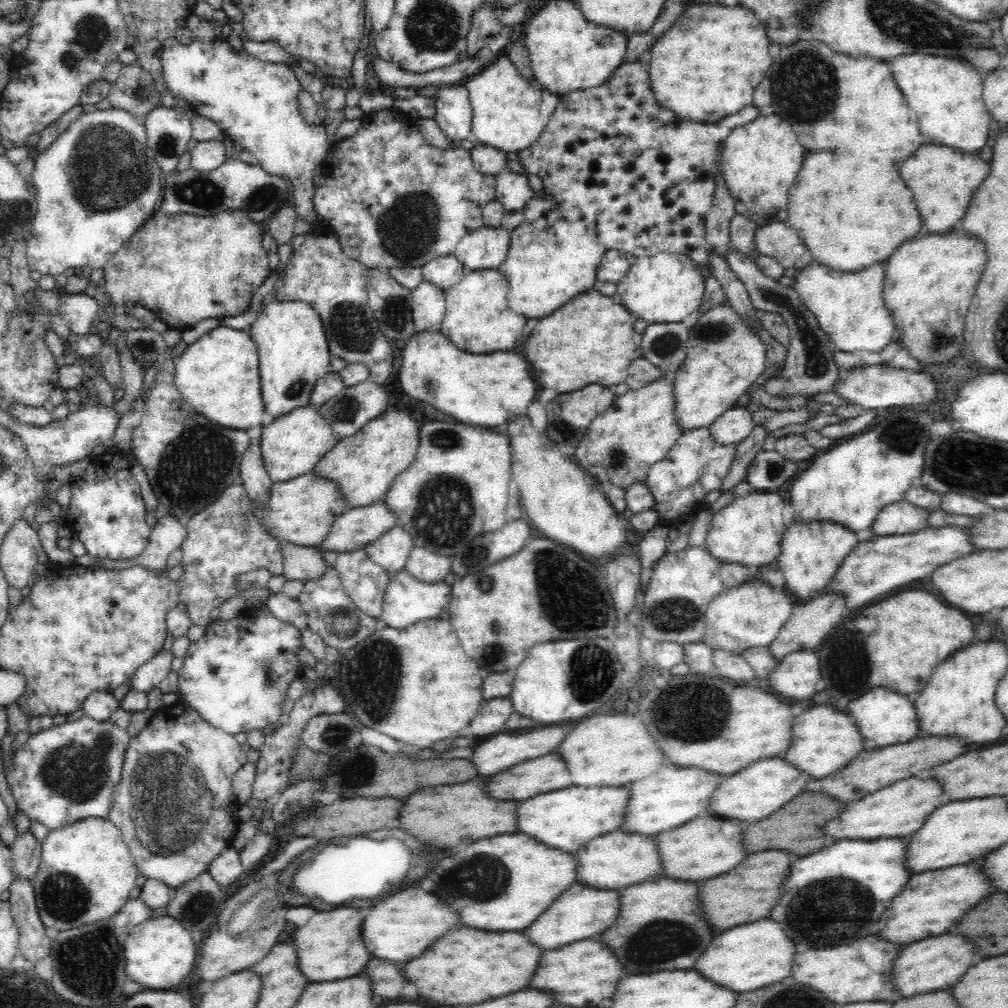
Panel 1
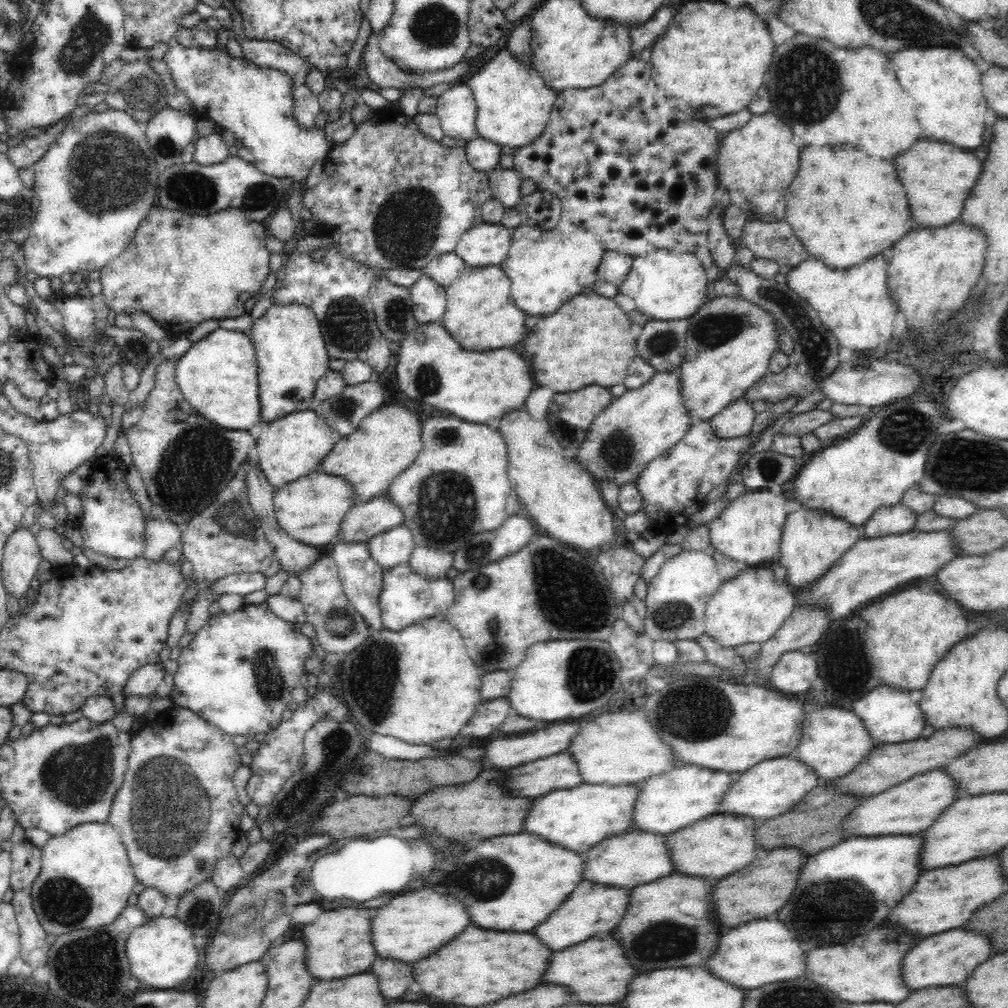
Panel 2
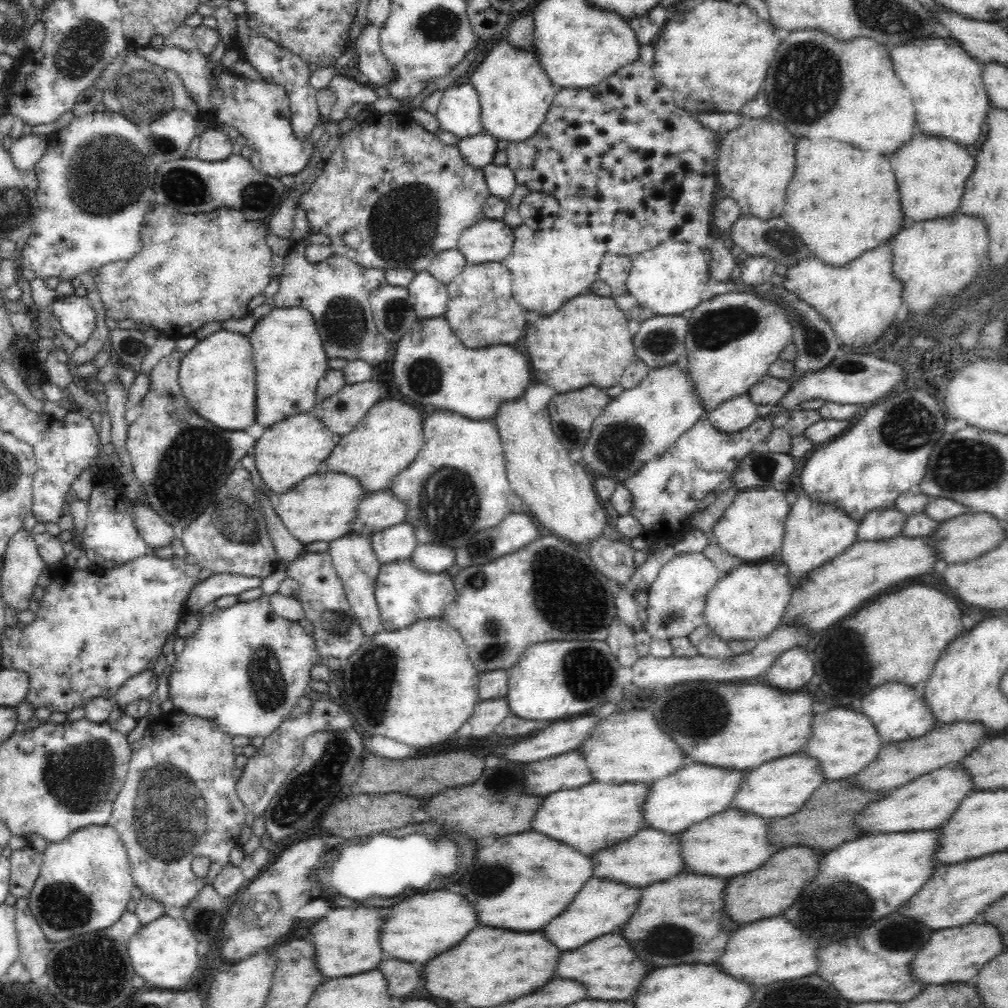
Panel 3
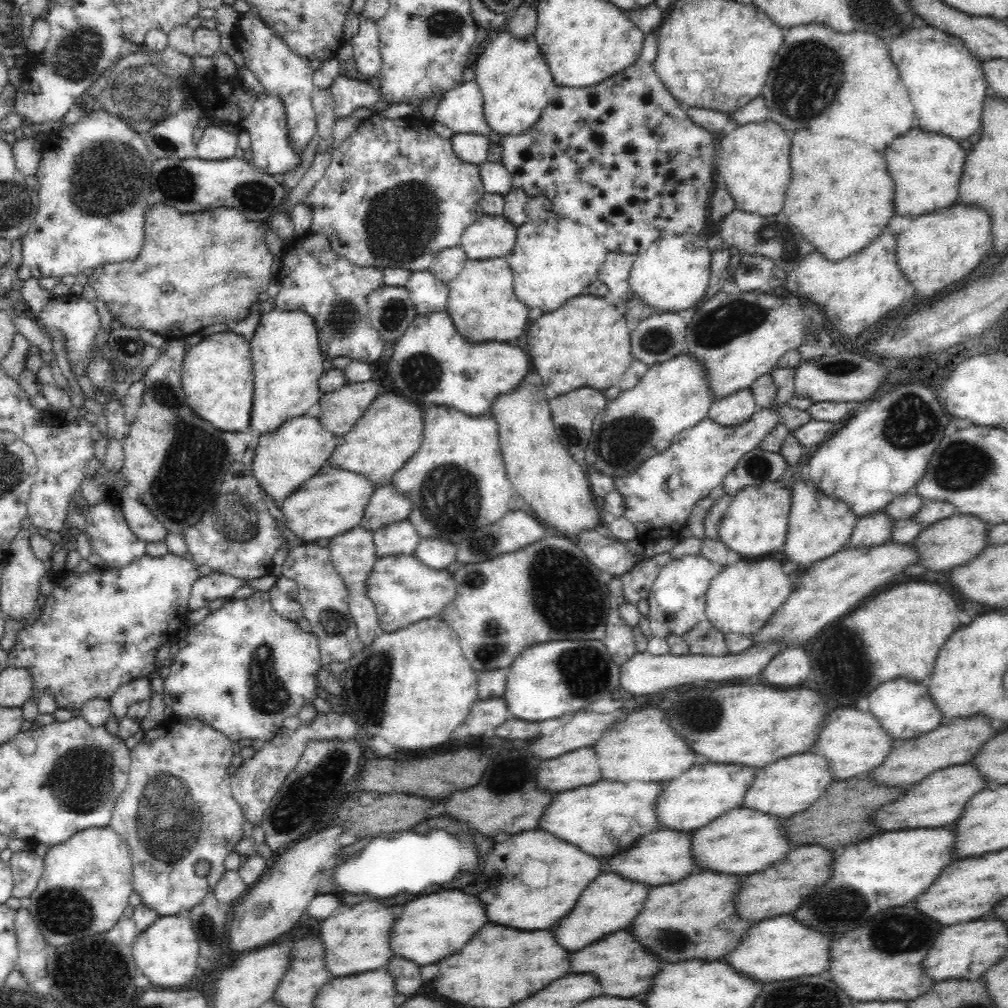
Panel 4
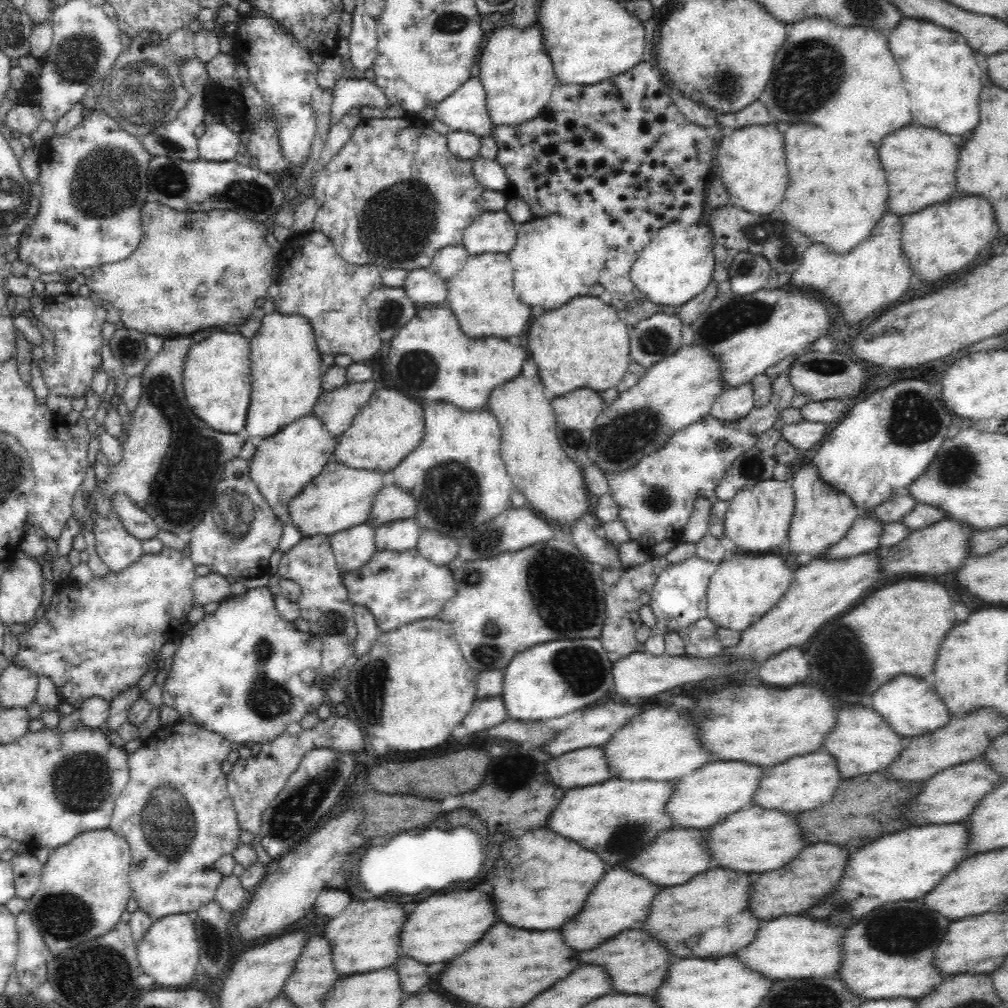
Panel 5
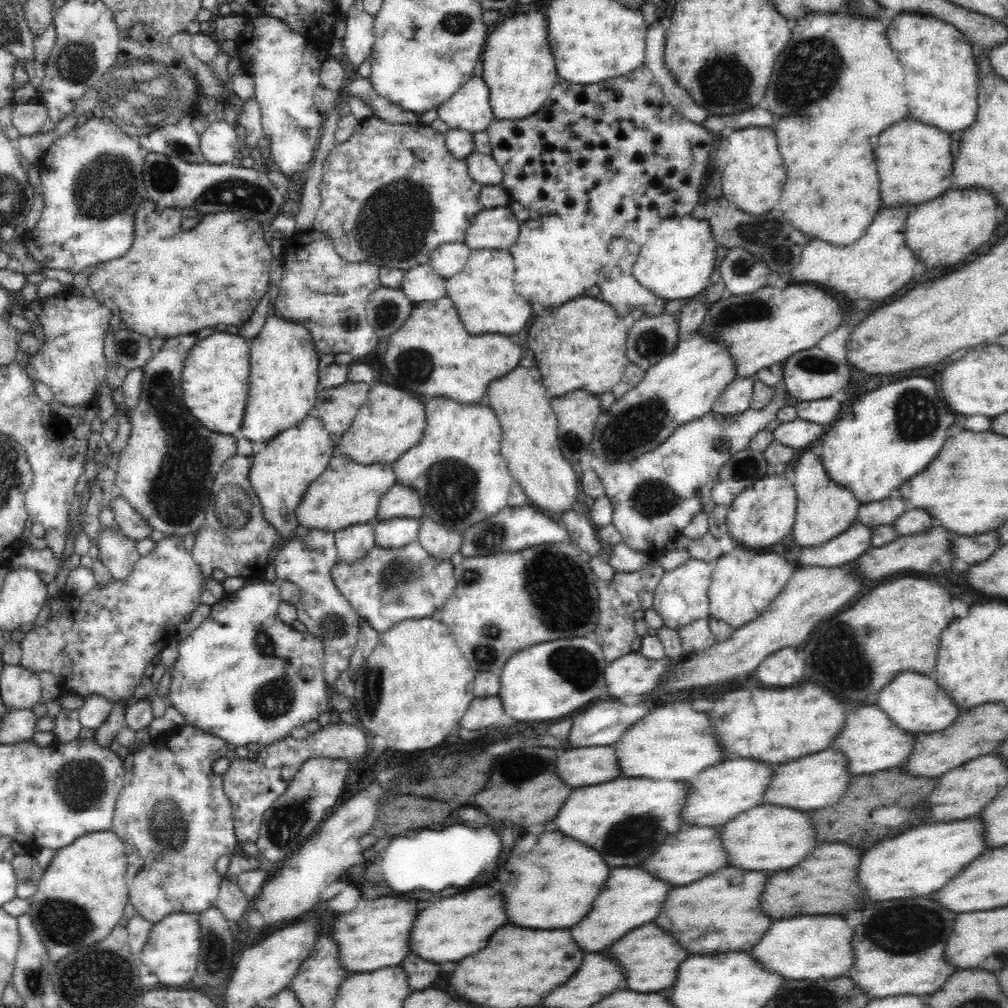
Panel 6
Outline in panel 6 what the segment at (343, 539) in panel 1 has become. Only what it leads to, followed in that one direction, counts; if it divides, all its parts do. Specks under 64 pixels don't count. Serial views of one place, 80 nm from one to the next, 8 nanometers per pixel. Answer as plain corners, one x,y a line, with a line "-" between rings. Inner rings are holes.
397,483
380,500
380,508
374,521
393,518
418,518
424,517
424,504
420,495
414,488

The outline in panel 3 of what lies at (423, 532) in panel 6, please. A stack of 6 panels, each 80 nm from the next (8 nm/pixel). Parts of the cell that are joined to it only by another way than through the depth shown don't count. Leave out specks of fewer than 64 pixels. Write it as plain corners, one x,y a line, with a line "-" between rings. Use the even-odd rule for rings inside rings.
434,542
418,543
412,554
412,563
416,563
418,568
438,574
446,572
455,564
455,550
452,547

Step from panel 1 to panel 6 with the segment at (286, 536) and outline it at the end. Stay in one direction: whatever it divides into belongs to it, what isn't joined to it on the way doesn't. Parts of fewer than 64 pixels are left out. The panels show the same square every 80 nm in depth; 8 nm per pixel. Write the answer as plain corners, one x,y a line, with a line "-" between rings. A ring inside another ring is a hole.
335,452
323,473
312,482
311,486
306,490
304,498
298,507
296,515
300,520
300,530
328,530
336,533
338,530
346,529
348,526
374,522
378,509
380,508
380,500
384,494
391,490
392,486
398,483
393,465
387,462
376,462
376,464
360,464
354,462
349,456
341,452

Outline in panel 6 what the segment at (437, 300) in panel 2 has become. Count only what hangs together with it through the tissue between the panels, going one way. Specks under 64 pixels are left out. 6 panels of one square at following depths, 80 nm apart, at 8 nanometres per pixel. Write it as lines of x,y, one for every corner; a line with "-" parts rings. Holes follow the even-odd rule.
428,262
406,270
401,289
413,303
432,301
447,295
447,279
440,277

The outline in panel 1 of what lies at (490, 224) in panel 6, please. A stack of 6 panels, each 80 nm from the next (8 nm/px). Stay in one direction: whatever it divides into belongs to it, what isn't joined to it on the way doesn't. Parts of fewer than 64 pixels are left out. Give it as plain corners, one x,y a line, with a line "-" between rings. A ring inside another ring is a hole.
484,225
482,228
472,230
472,232
468,232
466,236
460,238
453,255
465,266
467,272
486,268
499,268
507,259
511,245
510,235
510,230
504,229
502,226

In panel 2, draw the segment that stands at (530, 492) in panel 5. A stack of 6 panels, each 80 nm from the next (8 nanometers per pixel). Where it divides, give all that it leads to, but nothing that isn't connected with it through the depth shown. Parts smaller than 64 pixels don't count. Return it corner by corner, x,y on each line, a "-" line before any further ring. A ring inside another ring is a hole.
525,404
516,410
504,412
498,419
499,433
506,441
508,451
508,480
515,494
518,494
522,505
526,506
530,520
540,532
564,542
567,546
584,548
591,555
601,547
614,542
614,516
606,502
602,499
596,478
576,459
568,459
564,447
549,425
549,420
532,420

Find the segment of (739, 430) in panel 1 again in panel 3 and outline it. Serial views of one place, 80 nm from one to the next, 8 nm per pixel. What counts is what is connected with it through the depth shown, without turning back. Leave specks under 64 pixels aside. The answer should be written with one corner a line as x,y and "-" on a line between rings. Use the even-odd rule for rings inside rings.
743,392
740,396
734,396
734,398
724,401
712,412
708,412
706,417
722,432
736,432
736,430
742,430
742,428
750,426
752,422
759,423
756,406
757,404
752,402
750,395

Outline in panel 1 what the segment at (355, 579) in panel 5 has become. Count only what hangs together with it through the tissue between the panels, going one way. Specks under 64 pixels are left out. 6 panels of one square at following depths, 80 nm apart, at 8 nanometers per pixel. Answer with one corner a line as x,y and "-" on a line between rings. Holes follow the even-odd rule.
405,568
388,574
388,584
382,600
381,620
388,628
404,629
432,618
440,618
442,612
449,610
452,587
446,581
422,582
414,578

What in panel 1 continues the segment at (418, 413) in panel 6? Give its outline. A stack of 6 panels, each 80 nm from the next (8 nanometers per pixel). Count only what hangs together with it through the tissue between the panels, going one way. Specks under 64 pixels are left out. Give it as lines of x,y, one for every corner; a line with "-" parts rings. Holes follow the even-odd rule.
389,407
380,416
368,420
358,432
341,437
313,468
313,471
338,483
349,507
368,506
385,501
394,479
404,472
416,458
418,424
416,420
396,407

